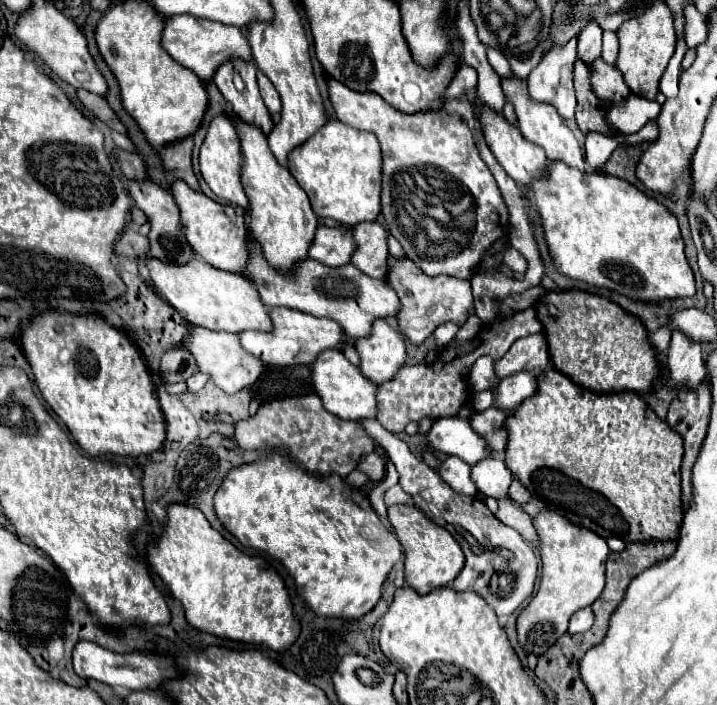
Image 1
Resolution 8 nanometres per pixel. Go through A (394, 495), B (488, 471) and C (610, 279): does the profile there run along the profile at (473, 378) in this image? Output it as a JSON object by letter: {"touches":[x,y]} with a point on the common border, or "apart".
{"A":"apart","B":"apart","C":"apart"}

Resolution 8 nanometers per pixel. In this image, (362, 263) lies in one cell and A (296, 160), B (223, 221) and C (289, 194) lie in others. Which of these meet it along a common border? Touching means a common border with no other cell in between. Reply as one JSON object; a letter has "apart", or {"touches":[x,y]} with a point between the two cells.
{"A":{"touches":[362,222]},"B":"apart","C":"apart"}

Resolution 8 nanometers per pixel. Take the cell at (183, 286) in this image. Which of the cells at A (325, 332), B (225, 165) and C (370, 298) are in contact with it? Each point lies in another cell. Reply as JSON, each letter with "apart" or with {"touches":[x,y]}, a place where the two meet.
{"A":{"touches":[260,330]},"B":"apart","C":{"touches":[256,289]}}

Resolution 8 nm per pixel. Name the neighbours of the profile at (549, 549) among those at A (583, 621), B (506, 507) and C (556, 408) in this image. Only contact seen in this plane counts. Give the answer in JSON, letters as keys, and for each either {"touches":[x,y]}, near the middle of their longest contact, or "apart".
{"A":{"touches":[573,613]},"B":{"touches":[536,534]},"C":{"touches":[574,524]}}

